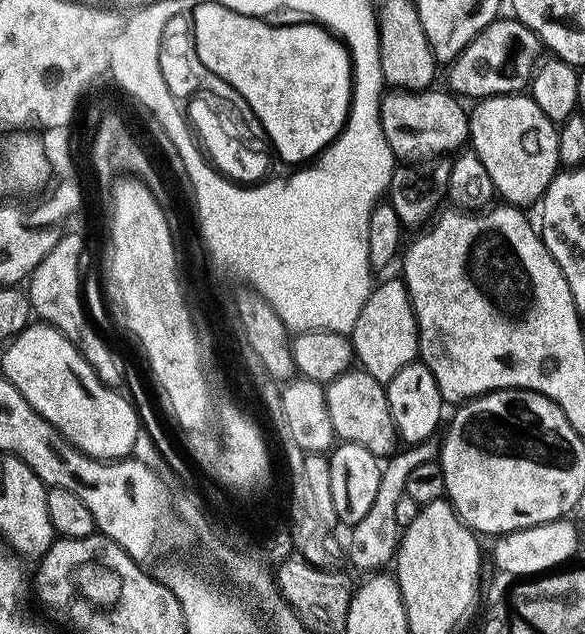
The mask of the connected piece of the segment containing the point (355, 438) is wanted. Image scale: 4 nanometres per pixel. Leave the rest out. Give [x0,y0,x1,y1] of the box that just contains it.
[325,368,396,459]

